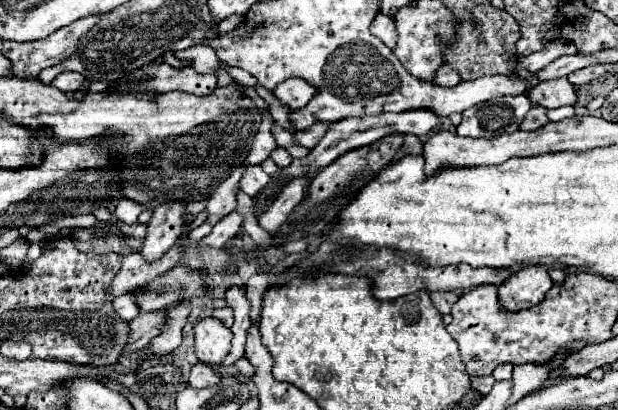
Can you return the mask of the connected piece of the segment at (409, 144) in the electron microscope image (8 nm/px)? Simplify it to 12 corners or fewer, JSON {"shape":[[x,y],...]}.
{"shape":[[408,134],[403,146],[392,159],[394,163],[405,155],[421,155],[423,143]]}

